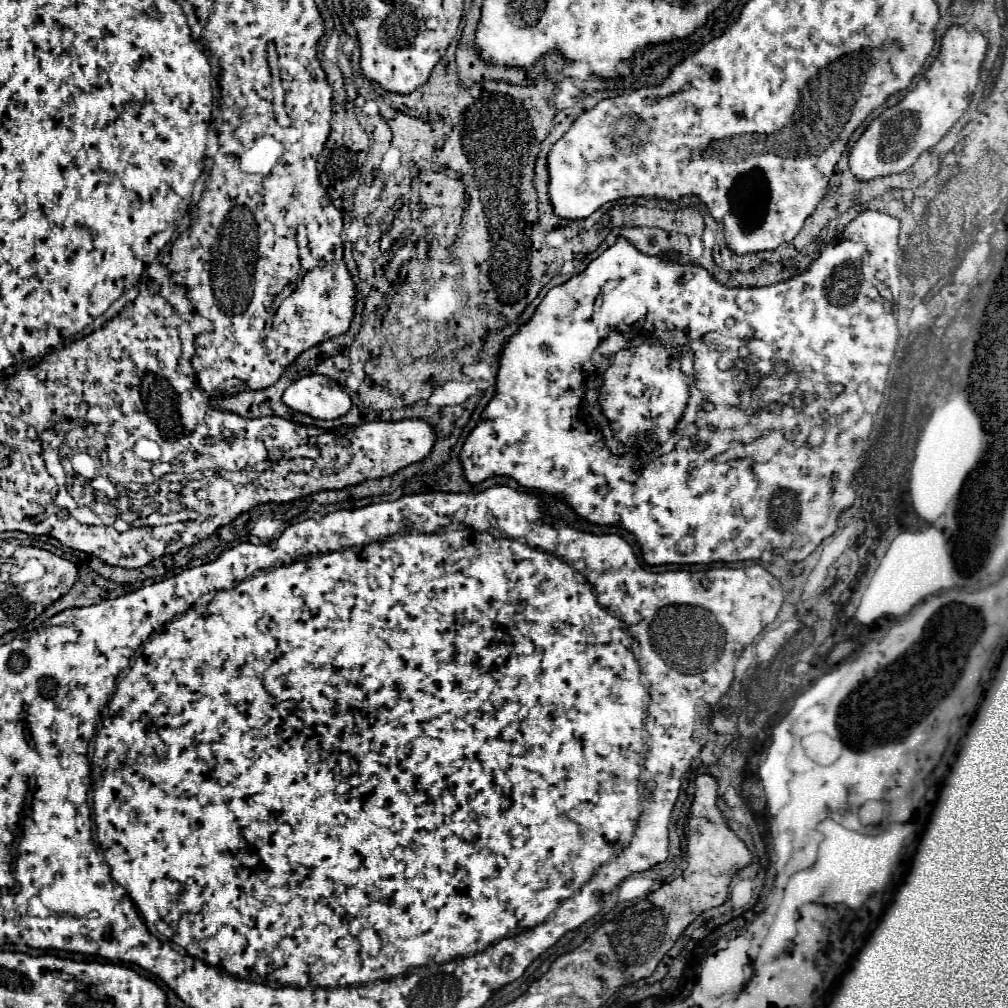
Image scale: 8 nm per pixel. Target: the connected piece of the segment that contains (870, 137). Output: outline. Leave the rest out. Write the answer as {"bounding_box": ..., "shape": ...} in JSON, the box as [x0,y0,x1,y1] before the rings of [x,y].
{"bounding_box":[850,25,986,181],"shape":[[[954,25],[942,39],[938,59],[930,65],[918,87],[910,91],[898,105],[886,109],[874,119],[862,137],[850,151],[850,171],[858,181],[870,181],[876,177],[906,173],[918,155],[932,149],[964,115],[970,105],[970,97],[978,85],[980,67],[986,55],[986,39],[970,25]]]}

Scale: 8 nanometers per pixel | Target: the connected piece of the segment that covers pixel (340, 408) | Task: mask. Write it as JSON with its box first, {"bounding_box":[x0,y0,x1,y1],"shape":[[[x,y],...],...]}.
{"bounding_box":[282,375,352,419],"shape":[[[306,375],[294,381],[284,391],[282,401],[290,409],[316,419],[338,419],[352,407],[344,387],[326,375]]]}

